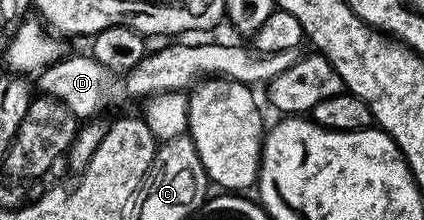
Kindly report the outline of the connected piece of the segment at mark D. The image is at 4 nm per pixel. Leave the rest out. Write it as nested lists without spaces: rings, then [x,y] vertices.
[[[199,42],[196,46],[163,46],[156,54],[147,52],[140,62],[133,69],[123,74],[122,77],[111,70],[105,69],[97,59],[88,56],[86,53],[85,55],[75,54],[72,58],[63,56],[60,57],[59,61],[46,66],[44,70],[38,71],[39,86],[37,82],[37,90],[40,95],[61,100],[61,104],[65,104],[65,108],[69,108],[74,112],[76,118],[91,120],[98,115],[95,114],[98,110],[113,105],[123,93],[132,94],[133,97],[140,98],[140,100],[146,100],[153,94],[173,94],[190,91],[204,78],[228,78],[234,82],[244,82],[246,86],[255,88],[258,87],[258,82],[266,84],[273,81],[277,76],[281,76],[281,72],[285,72],[285,68],[293,68],[293,64],[297,64],[297,60],[301,56],[298,49],[262,54],[260,50],[256,50],[250,45],[247,46],[230,46],[227,42]]]

